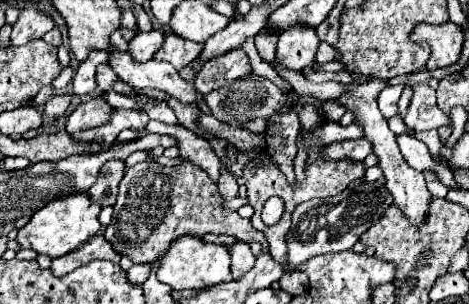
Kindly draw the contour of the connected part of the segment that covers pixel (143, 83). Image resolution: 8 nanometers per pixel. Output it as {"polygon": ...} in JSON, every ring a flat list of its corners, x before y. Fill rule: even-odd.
{"polygon":[[115,47,109,49,109,67,117,73,121,81,139,89,161,89,171,97,181,99,183,103,195,103,195,87,179,77,173,65,165,61,145,61,139,63,131,57,129,51,119,51]]}

